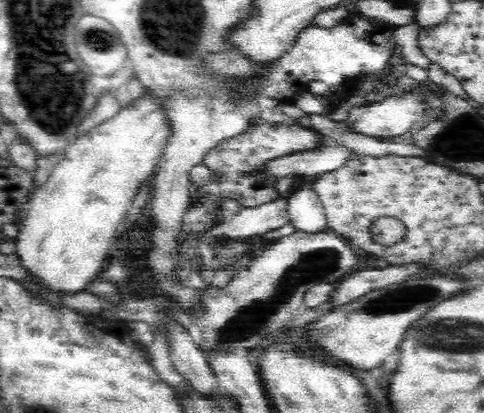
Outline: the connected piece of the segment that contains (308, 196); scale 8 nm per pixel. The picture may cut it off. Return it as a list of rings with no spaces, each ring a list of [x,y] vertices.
[[[309,186],[299,187],[288,196],[290,222],[302,234],[328,231],[326,214],[317,194]]]

